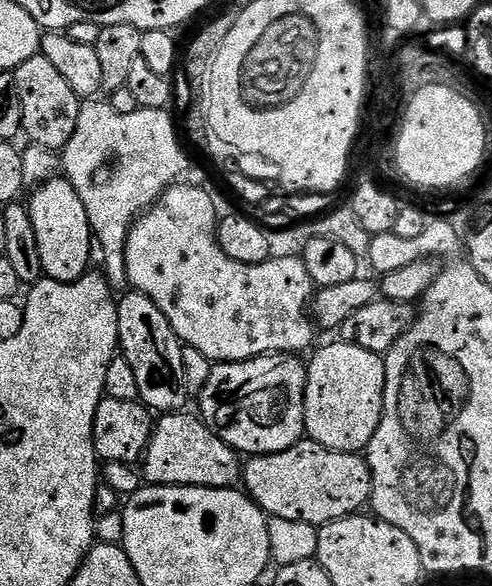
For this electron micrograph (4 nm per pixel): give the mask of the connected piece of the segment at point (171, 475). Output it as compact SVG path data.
M166 413L154 424L153 437L145 449L143 466L145 465L145 481L151 485L190 485L204 489L231 489L242 480L243 461L237 450L232 449L223 439L213 434L201 420L200 416L180 413Z

